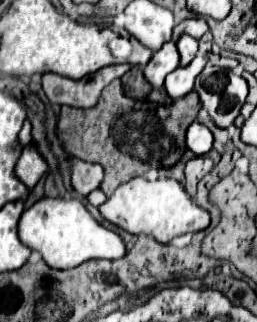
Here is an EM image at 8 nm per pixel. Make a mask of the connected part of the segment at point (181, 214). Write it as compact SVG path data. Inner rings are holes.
M136 177L128 183L122 183L120 189L116 189L114 195L104 205L100 205L100 213L104 219L128 233L148 233L160 243L170 243L176 235L202 231L210 225L210 213L202 207L196 207L192 197L176 179L146 181L144 177Z

